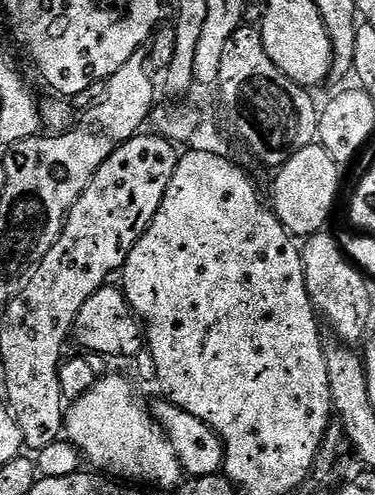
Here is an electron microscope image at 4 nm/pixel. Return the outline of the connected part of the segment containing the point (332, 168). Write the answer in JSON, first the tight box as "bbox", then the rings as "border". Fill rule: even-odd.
{"bbox":[272,146,340,238],"border":[[[321,146],[300,150],[287,164],[277,169],[274,180],[272,207],[279,222],[295,238],[315,236],[327,227],[330,211],[338,200],[338,172],[340,166]]]}

